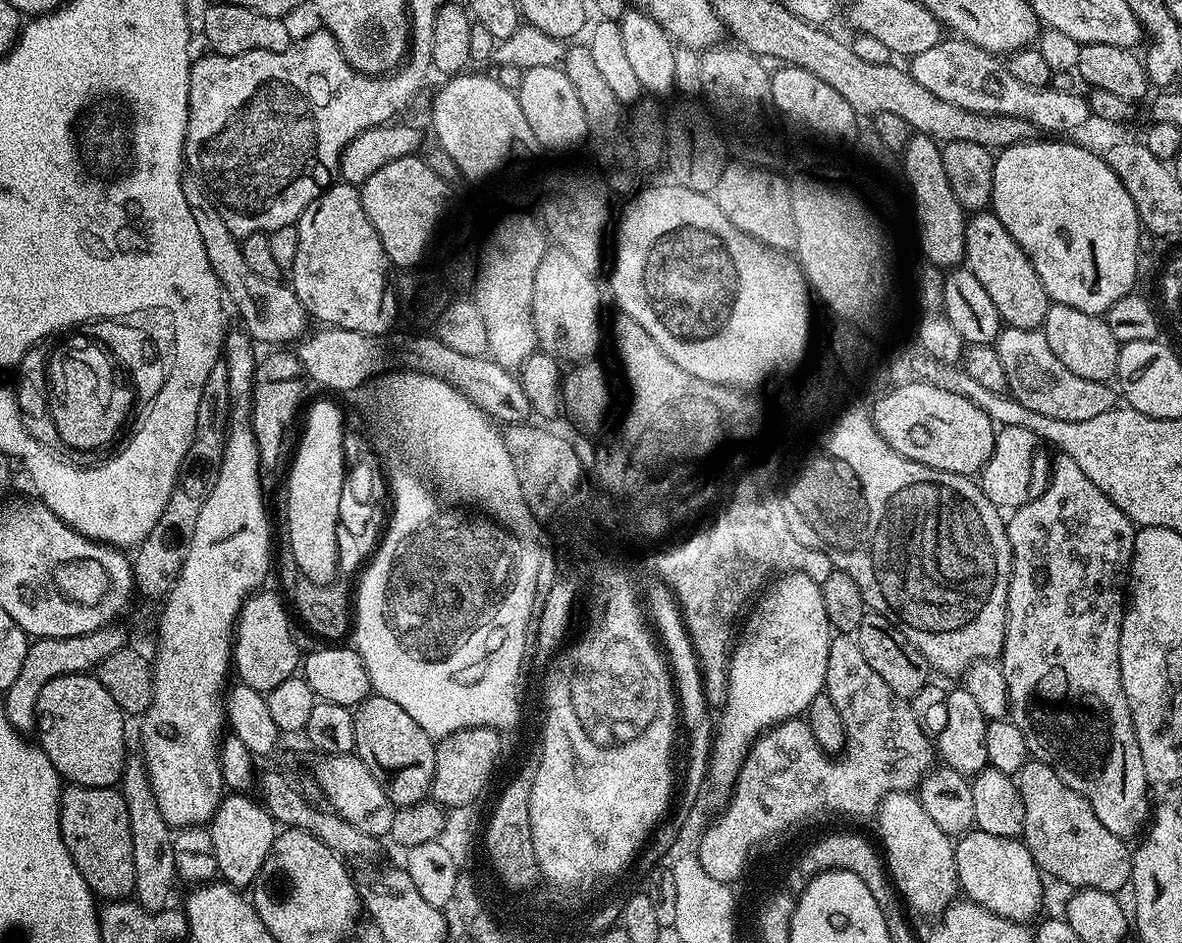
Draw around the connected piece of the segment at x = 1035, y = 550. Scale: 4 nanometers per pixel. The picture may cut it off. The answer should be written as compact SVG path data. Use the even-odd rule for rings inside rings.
M1063 454L1057 455L1052 461L1052 479L1048 481L1048 489L1038 498L1034 498L1034 502L1015 509L1007 517L1006 523L1012 547L1012 577L1008 587L1006 638L998 663L1006 678L1010 718L1016 723L1018 730L1022 730L1022 738L1026 738L1029 757L1049 764L1058 774L1058 778L1062 778L1062 782L1070 786L1070 790L1078 790L1078 794L1082 794L1082 798L1086 798L1090 806L1094 806L1094 814L1098 814L1098 822L1102 822L1102 826L1106 826L1110 834L1121 838L1136 835L1139 837L1150 820L1150 793L1142 762L1142 750L1138 750L1138 738L1134 730L1130 706L1126 702L1126 690L1122 686L1120 669L1120 631L1126 611L1126 593L1130 588L1137 525L1133 524L1132 519L1126 514L1122 514L1122 510L1118 510L1118 506L1114 506L1114 502L1110 502L1110 498L1106 498L1106 494L1102 494L1102 490L1098 490L1098 486L1094 486L1090 478L1086 478L1086 474L1082 474L1074 458Z

